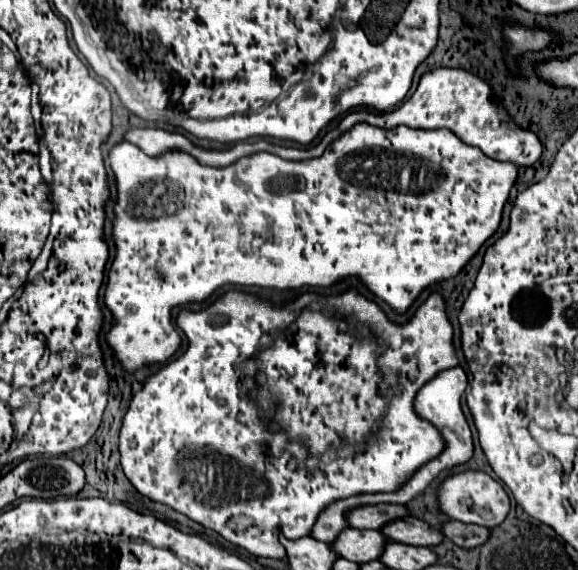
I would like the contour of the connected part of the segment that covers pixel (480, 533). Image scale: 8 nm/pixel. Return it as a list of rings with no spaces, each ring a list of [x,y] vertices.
[[[449,521],[441,525],[443,535],[453,541],[455,545],[461,545],[465,549],[483,545],[489,539],[489,527],[481,525],[471,525],[471,523],[459,523],[459,521]]]

